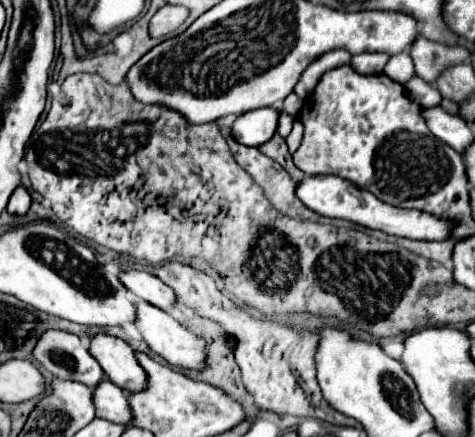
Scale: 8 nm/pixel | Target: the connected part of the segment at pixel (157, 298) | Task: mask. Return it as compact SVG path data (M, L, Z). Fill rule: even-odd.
M124 270L122 274L118 274L120 282L138 298L166 310L170 306L174 306L174 290L170 286L166 286L160 278L156 278L154 274L146 272L146 270Z

